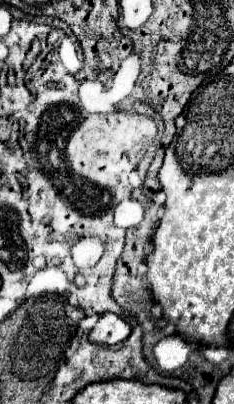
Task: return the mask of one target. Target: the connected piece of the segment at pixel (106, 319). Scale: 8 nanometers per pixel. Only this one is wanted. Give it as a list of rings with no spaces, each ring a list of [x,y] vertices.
[[[101,314],[97,324],[89,332],[89,342],[93,344],[119,344],[131,334],[131,326],[125,318],[117,314]]]

